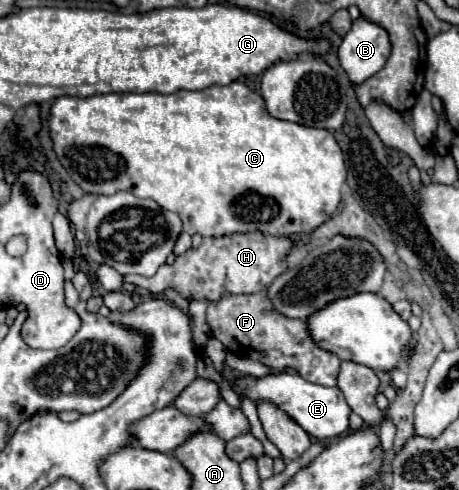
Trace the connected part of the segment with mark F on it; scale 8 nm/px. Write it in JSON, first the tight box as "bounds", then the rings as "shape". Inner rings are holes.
{"bounds":[206,292,340,386],"shape":[[[266,292],[250,296],[224,296],[220,298],[220,302],[210,302],[206,318],[212,336],[218,338],[226,346],[226,350],[238,356],[260,360],[264,366],[270,368],[270,374],[282,374],[286,368],[294,368],[302,378],[308,378],[310,382],[336,386],[340,358],[320,348],[312,340],[306,322],[284,318],[282,314],[272,310]]]}

